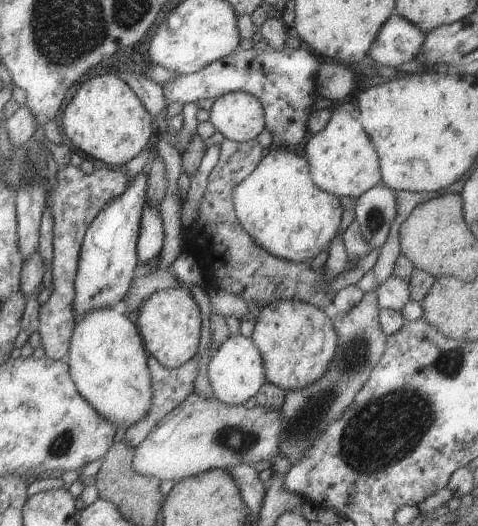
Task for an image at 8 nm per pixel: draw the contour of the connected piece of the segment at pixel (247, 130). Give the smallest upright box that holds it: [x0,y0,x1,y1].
[208,90,265,142]

